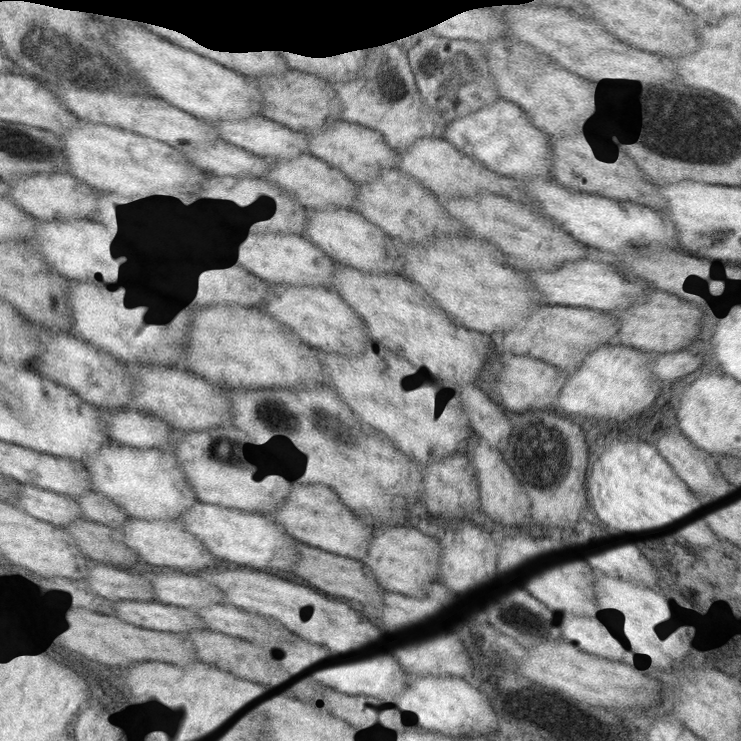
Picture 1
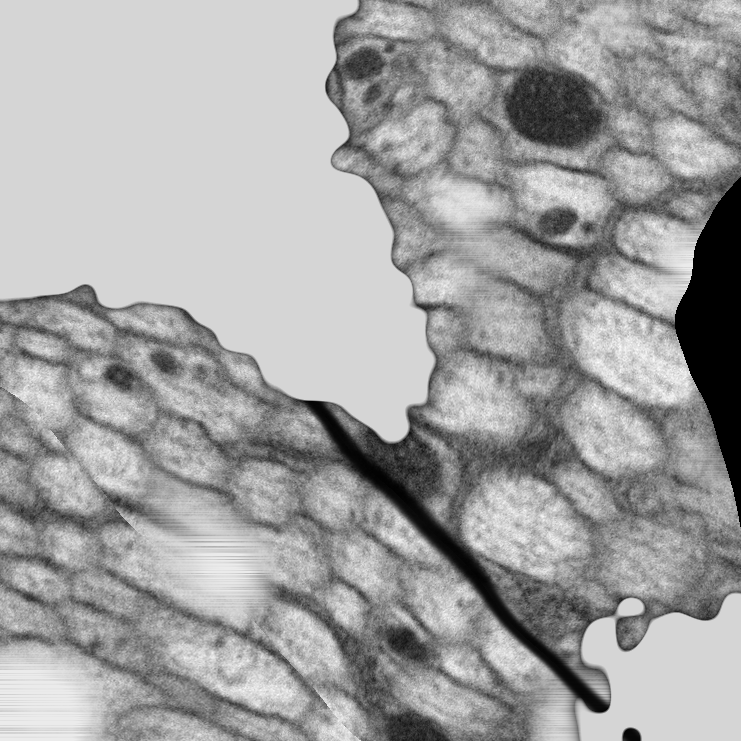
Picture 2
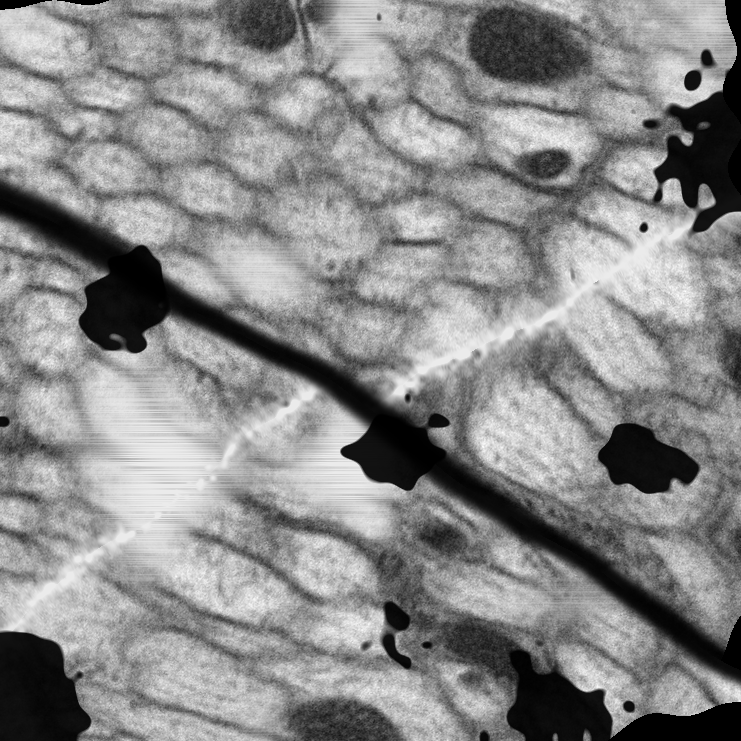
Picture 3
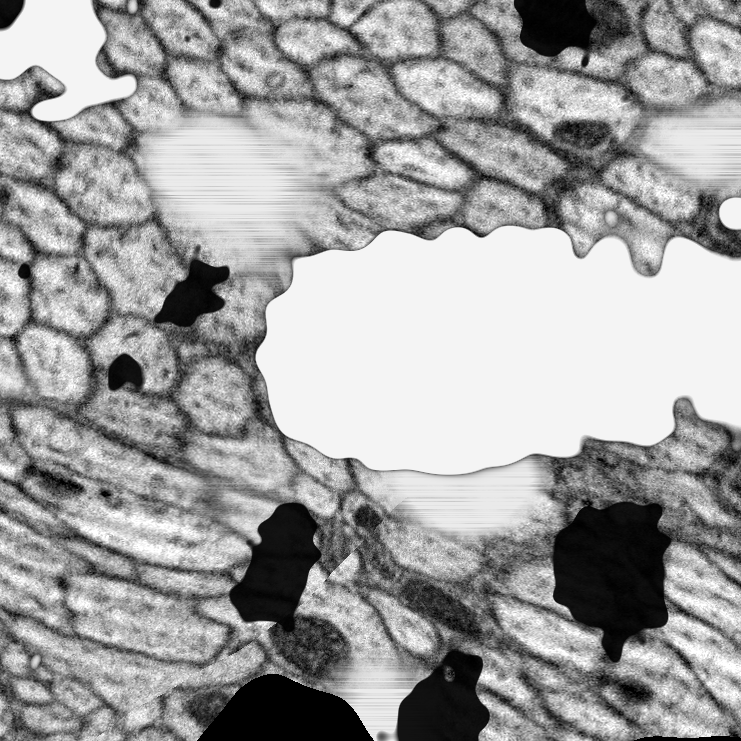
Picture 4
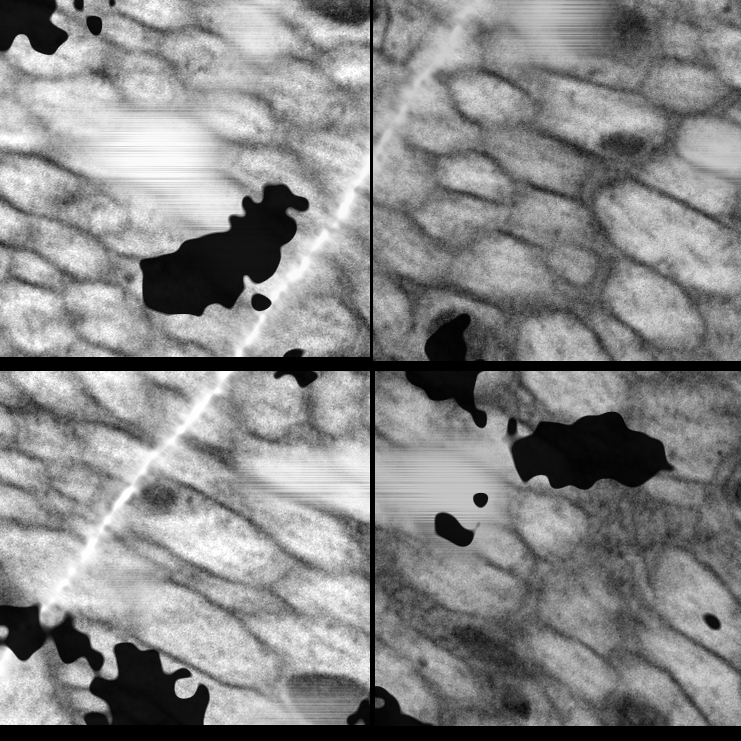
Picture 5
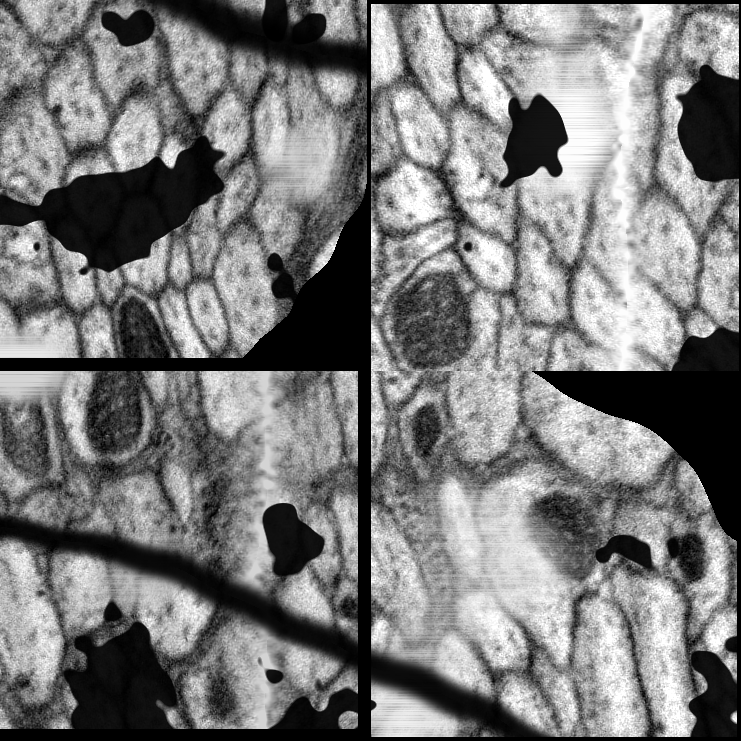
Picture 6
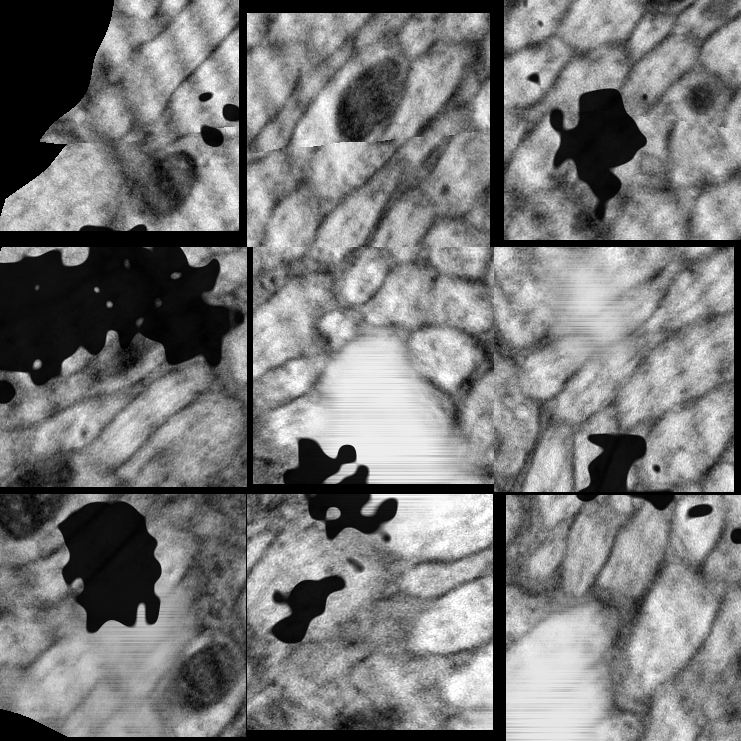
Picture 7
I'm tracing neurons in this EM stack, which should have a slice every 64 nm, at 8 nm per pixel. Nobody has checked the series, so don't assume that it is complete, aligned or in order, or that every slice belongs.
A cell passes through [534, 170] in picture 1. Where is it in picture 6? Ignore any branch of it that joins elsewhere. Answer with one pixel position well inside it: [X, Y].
[411, 195]

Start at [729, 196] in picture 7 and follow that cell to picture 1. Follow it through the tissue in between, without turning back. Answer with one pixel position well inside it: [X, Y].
[325, 319]

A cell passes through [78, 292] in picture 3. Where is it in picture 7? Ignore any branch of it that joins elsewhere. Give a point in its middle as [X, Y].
[651, 29]

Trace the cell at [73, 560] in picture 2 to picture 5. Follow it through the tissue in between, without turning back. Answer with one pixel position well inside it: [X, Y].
[39, 437]

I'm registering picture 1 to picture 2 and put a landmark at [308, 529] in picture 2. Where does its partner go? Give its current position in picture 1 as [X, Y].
[434, 594]

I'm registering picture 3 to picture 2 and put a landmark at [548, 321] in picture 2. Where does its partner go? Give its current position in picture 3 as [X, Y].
[545, 257]

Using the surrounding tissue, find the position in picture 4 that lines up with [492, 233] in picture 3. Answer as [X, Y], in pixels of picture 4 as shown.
[522, 199]

